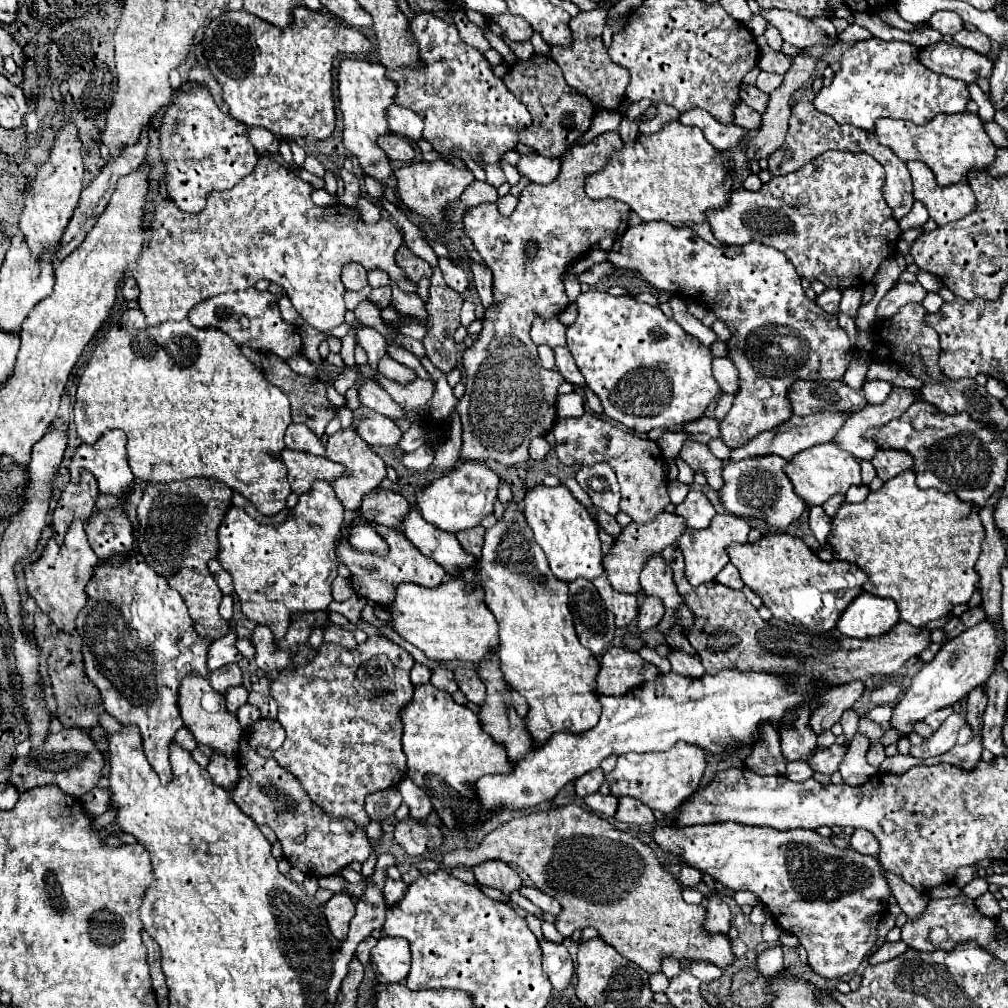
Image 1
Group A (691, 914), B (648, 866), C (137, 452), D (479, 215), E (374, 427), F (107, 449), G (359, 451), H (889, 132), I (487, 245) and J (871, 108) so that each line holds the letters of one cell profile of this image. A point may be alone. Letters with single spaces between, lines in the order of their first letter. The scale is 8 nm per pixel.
A B
C
D I
E
F
G
H
J

